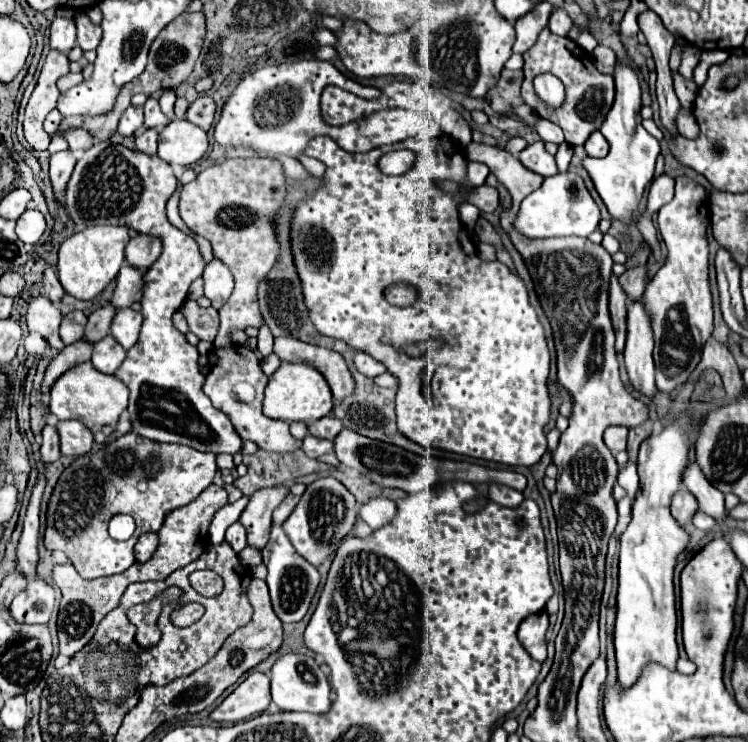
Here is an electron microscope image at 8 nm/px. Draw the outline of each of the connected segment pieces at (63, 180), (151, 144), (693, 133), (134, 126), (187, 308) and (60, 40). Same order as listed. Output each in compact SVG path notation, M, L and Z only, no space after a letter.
M70 150L52 154L50 158L50 182L52 182L54 198L58 204L64 204L64 190L74 170L74 164L76 164L76 156Z
M148 128L140 136L136 136L136 150L144 154L156 154L156 144L158 144L158 132Z
M680 108L680 112L676 114L676 130L684 138L696 138L698 136L698 124L696 124L696 120L692 116L692 110Z
M128 106L126 112L120 116L118 122L118 132L122 136L134 136L140 128L144 126L144 116L142 116L142 108L138 106Z
M186 300L186 304L180 310L186 320L190 332L194 332L200 340L214 342L218 334L218 312L214 308L200 308L194 300Z
M54 18L50 26L50 48L68 54L76 46L76 26L72 18Z

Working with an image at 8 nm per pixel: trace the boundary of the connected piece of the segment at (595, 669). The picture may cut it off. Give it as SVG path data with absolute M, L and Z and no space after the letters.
M600 656L582 678L578 692L578 720L600 720L600 696L606 682L606 660Z

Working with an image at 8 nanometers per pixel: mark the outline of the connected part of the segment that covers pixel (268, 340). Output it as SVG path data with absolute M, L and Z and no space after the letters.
M266 324L260 328L260 334L258 334L258 350L260 354L266 358L272 354L272 334L270 330L266 328Z

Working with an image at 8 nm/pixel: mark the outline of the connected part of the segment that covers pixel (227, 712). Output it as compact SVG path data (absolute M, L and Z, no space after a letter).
M252 672L212 714L216 722L242 722L254 714L262 714L270 704L270 680L260 672Z

